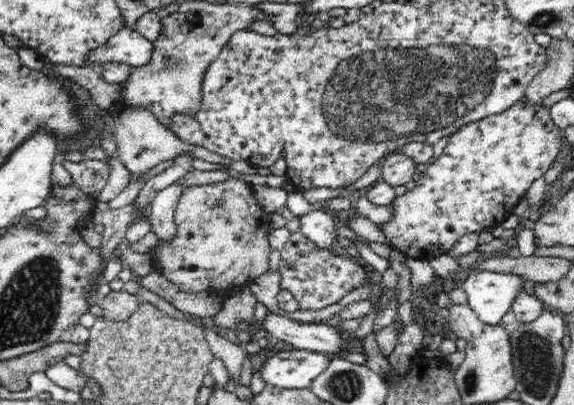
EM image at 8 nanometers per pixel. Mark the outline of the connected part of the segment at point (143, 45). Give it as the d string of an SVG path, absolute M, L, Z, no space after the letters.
M124 26L117 34L111 36L107 44L89 52L87 66L119 62L129 64L131 67L143 68L145 64L149 64L153 48L155 48L153 42L141 36L137 30Z

